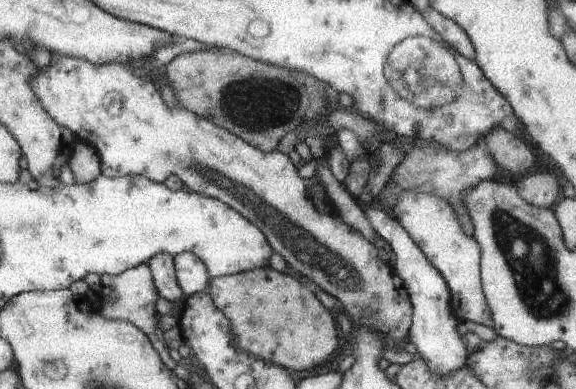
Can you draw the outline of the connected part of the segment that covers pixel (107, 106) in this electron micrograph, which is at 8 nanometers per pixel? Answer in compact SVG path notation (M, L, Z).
M52 55L52 63L49 70L40 70L36 77L32 78L30 85L33 92L37 95L39 102L41 102L42 107L57 124L71 130L78 142L85 141L98 152L100 169L103 175L112 179L124 176L144 176L145 178L158 183L163 183L168 176L177 176L177 178L193 192L224 202L229 208L236 210L241 216L244 216L249 222L252 222L257 226L265 235L267 242L271 245L274 252L281 254L285 259L285 262L297 270L299 276L305 276L309 282L313 280L321 290L325 290L327 294L335 296L335 298L344 306L345 310L347 310L349 318L351 318L355 324L371 326L375 331L379 330L379 333L382 333L390 342L395 340L395 346L397 346L399 342L401 342L401 346L403 345L402 343L407 342L408 330L412 323L412 304L408 295L409 290L404 285L402 278L387 263L379 259L379 251L370 241L365 239L357 229L346 224L343 219L341 219L341 215L339 215L337 209L332 205L331 198L327 194L327 189L320 179L318 177L313 179L302 179L298 167L291 163L288 155L284 155L279 150L269 154L261 152L257 147L251 146L251 144L245 142L237 135L231 134L228 130L217 126L215 123L209 122L209 119L198 117L196 114L193 114L193 112L179 106L179 104L177 104L175 108L170 109L164 103L164 100L161 98L160 93L157 92L153 83L151 84L147 82L145 78L136 77L131 73L131 63L128 63L127 65L121 63L94 65L86 60L75 57Z

